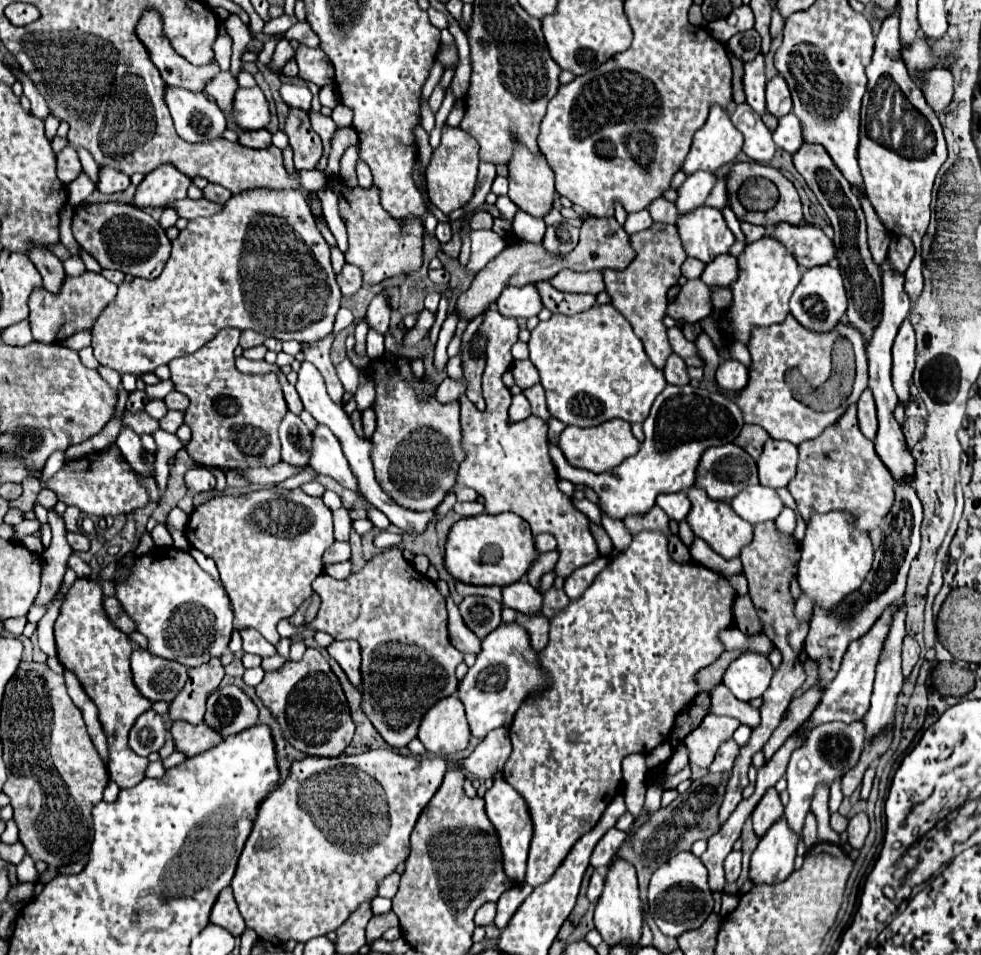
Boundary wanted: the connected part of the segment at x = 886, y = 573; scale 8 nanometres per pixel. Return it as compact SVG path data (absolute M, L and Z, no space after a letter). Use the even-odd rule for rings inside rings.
M909 476L903 482L897 482L895 486L895 502L889 514L885 516L881 530L883 530L883 540L881 546L875 552L873 568L859 592L853 592L847 600L843 600L843 606L835 608L835 614L831 612L831 618L827 612L815 612L811 624L809 624L809 634L805 640L805 652L809 658L819 662L819 684L825 688L829 680L835 678L841 658L847 650L847 646L857 640L859 636L867 634L869 628L875 624L875 620L895 602L903 600L905 594L905 582L907 582L907 572L911 560L919 552L919 526L923 518L923 506L915 490L915 482Z

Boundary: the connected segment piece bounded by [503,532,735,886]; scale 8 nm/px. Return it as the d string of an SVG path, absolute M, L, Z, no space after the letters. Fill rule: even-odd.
M641 532L639 536L633 538L631 546L621 552L615 560L611 560L607 564L607 568L603 568L603 572L595 578L595 582L591 584L591 588L587 588L587 592L583 594L581 600L575 600L569 604L569 608L565 608L563 612L559 612L559 616L551 618L551 630L549 630L549 644L539 652L539 666L541 672L547 674L547 678L551 680L551 686L547 686L545 690L533 692L533 696L527 696L527 700L523 700L521 708L517 710L511 728L509 728L509 738L513 744L513 752L509 756L509 760L505 762L503 768L503 778L509 786L513 786L525 800L529 806L529 814L533 820L533 840L531 840L531 848L529 848L529 860L527 860L527 876L525 882L529 886L541 886L545 884L555 870L561 866L561 862L565 860L565 856L569 854L569 850L573 848L573 844L585 834L589 832L597 820L601 818L603 810L607 808L607 804L613 800L617 786L621 782L621 760L629 754L647 754L651 752L655 746L663 744L673 728L675 716L687 708L691 704L691 700L699 694L697 684L693 680L695 672L701 670L703 666L709 666L711 662L715 662L721 652L723 646L717 640L719 630L729 628L733 622L733 612L731 612L731 604L735 600L735 590L731 588L731 584L719 576L717 572L701 566L701 564L677 564L669 558L669 550L667 550L667 538L661 532Z

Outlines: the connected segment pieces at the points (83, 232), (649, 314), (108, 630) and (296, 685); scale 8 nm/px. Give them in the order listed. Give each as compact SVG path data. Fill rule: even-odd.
M99 202L87 204L73 214L73 236L99 264L101 268L121 270L123 274L153 280L163 270L171 252L171 240L165 230L145 210L139 210L125 202Z
M655 222L651 228L641 230L633 234L631 248L635 250L635 258L625 270L605 270L605 286L607 294L611 298L611 304L623 312L623 316L633 326L635 334L645 344L645 352L649 360L663 368L663 360L671 354L671 346L667 340L667 328L663 324L663 318L667 316L667 290L677 284L681 276L681 264L687 258L681 238L675 224L659 224Z
M77 578L73 582L55 620L55 642L61 664L77 674L81 686L99 708L99 720L109 744L107 770L111 782L115 782L119 788L131 788L139 784L145 778L143 770L147 768L149 760L131 752L127 746L127 734L135 720L143 712L151 710L151 702L143 698L133 684L129 668L133 648L127 634L113 628L113 624L107 620L107 614L103 612L103 592L99 582L87 578Z
M307 648L299 662L285 662L279 670L267 672L255 690L259 700L279 722L283 738L299 752L307 756L333 758L341 756L349 746L355 724L351 720L343 688L319 650Z

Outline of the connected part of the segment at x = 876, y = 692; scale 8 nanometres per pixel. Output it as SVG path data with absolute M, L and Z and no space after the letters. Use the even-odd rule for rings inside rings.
M899 602L895 604L895 612L891 618L891 628L889 634L883 642L881 654L879 654L879 662L877 662L877 676L875 676L875 684L873 684L873 696L871 696L871 708L865 714L865 724L867 724L867 740L871 740L871 736L875 736L881 728L893 724L893 716L895 716L895 698L901 690L901 682L903 682L903 672L901 672L901 648L903 648L903 636L905 636L905 604Z

